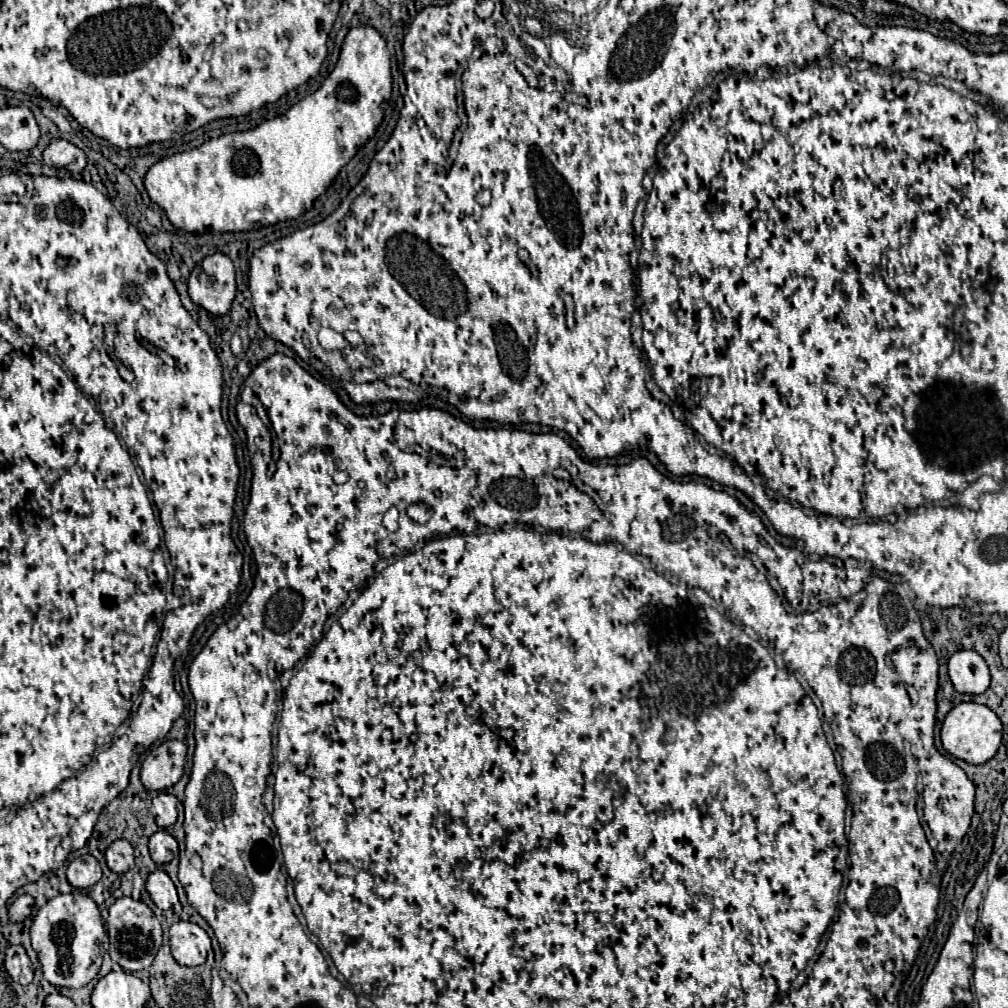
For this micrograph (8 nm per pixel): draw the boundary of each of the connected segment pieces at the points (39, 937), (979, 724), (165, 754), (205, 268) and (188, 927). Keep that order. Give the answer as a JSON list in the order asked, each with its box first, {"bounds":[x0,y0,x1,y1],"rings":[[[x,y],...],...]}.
[{"bounds":[30,892,106,988],"rings":[[[70,892],[48,900],[34,916],[30,936],[32,936],[32,948],[36,950],[38,960],[42,964],[44,978],[50,984],[66,988],[82,988],[96,978],[102,964],[98,938],[106,936],[106,932],[100,910],[90,896],[84,896],[80,892]]]},{"bounds":[940,702,1002,764],"rings":[[[962,702],[962,704],[954,706],[942,720],[940,738],[942,738],[944,750],[948,754],[952,754],[954,758],[960,758],[968,764],[984,764],[996,754],[996,750],[1000,746],[1002,722],[988,706],[982,706],[976,702]]]},{"bounds":[140,740,186,790],"rings":[[[166,740],[148,752],[140,770],[140,780],[146,790],[168,790],[182,778],[184,764],[186,746],[180,740]]]},{"bounds":[188,254,236,316],"rings":[[[212,254],[204,258],[198,270],[188,278],[188,292],[194,304],[214,316],[224,316],[236,296],[236,272],[226,254]]]},{"bounds":[170,922,210,966],"rings":[[[176,922],[170,928],[170,950],[182,966],[200,966],[210,950],[210,936],[194,922]]]}]

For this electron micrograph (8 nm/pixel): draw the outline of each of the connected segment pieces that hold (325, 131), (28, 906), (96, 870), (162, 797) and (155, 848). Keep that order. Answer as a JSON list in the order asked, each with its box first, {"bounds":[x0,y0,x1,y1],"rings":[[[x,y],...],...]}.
[{"bounds":[144,26,390,234],"rings":[[[372,26],[352,28],[344,40],[336,68],[314,94],[294,104],[284,116],[266,120],[254,130],[224,134],[200,148],[156,162],[144,176],[146,192],[166,212],[172,226],[190,234],[204,234],[206,230],[250,232],[282,220],[294,220],[312,208],[314,200],[328,190],[356,150],[374,136],[384,118],[384,102],[390,96],[390,52],[384,38]]]},{"bounds":[8,894,34,922],"rings":[[[22,894],[8,908],[8,918],[10,922],[24,922],[28,916],[32,916],[32,912],[34,912],[34,898],[28,894]]]},{"bounds":[68,854,102,890],"rings":[[[90,854],[74,858],[70,862],[70,866],[68,866],[68,882],[74,888],[80,888],[80,890],[90,888],[100,878],[102,878],[102,868],[100,868],[98,860],[94,856],[90,856]]]},{"bounds":[152,792,178,828],"rings":[[[160,792],[152,798],[152,814],[160,828],[170,828],[178,820],[178,798],[170,792]]]},{"bounds":[148,830,178,866],"rings":[[[158,830],[149,838],[148,848],[150,856],[158,866],[168,864],[178,858],[178,842],[166,830]]]}]

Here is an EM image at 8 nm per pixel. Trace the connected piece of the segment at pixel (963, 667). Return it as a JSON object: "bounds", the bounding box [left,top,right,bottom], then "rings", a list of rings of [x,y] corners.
{"bounds":[948,650,990,694],"rings":[[[958,650],[950,656],[948,676],[960,694],[982,694],[990,686],[988,666],[974,650]]]}

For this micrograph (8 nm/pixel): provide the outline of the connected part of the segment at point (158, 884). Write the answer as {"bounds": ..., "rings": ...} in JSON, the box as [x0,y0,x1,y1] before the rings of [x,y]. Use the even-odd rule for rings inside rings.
{"bounds":[146,870,182,913],"rings":[[[156,870],[148,876],[146,880],[146,890],[152,898],[152,902],[160,908],[160,910],[176,910],[176,913],[181,913],[182,905],[178,894],[176,894],[176,886],[170,880],[170,876],[162,870]]]}

